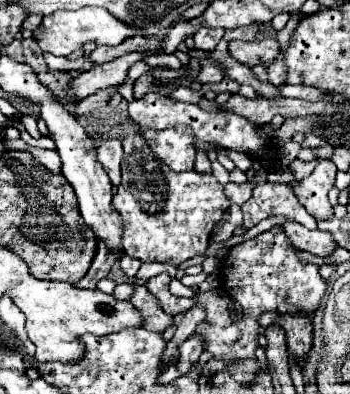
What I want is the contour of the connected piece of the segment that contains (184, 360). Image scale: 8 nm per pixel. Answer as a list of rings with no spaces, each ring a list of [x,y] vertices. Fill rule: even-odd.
[[[192,337],[192,339],[184,341],[179,347],[180,361],[178,361],[178,369],[186,375],[190,365],[199,360],[203,351],[204,341],[202,341],[202,337]]]

